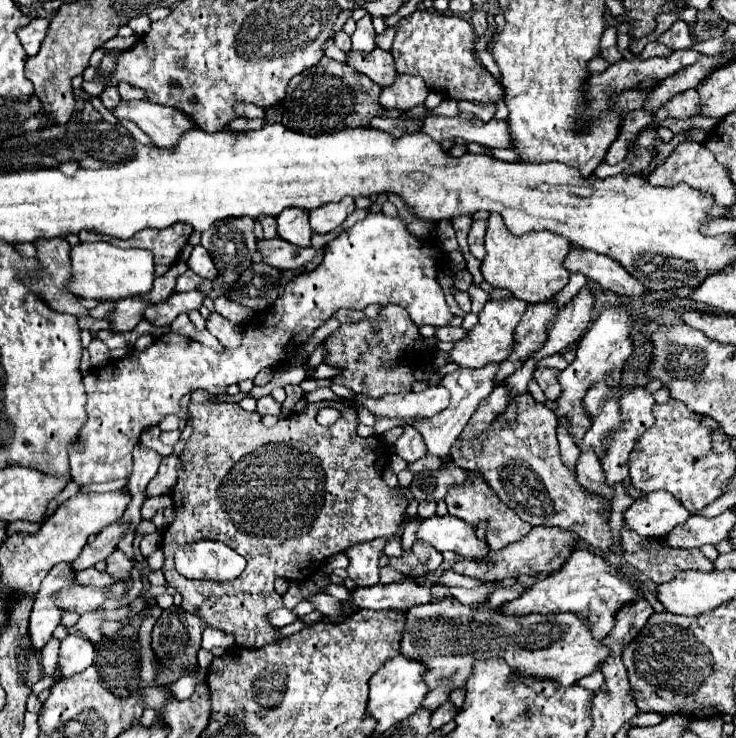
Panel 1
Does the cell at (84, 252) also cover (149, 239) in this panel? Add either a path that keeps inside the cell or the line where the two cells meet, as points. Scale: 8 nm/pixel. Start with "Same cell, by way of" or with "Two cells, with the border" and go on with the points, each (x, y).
Two cells, with the border (80, 242), (106, 241), (122, 248), (148, 249), (149, 251), (153, 252), (156, 264)

